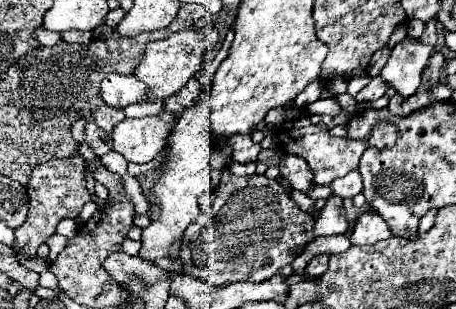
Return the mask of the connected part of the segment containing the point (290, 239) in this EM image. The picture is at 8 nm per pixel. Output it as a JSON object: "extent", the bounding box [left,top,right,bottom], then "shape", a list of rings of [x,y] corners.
{"extent":[178,170,314,286],"shape":[[[226,170],[220,178],[220,184],[204,194],[198,204],[200,214],[196,222],[186,228],[180,240],[178,260],[182,262],[182,272],[186,276],[206,280],[212,286],[232,282],[264,282],[272,278],[282,266],[292,264],[292,260],[304,252],[306,244],[314,240],[314,218],[296,206],[278,180],[270,180],[260,174],[234,176]]]}

